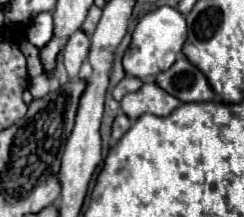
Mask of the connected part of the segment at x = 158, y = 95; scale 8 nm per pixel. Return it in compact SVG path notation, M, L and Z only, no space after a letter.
M145 82L137 92L125 94L121 100L121 108L129 118L139 118L141 114L155 114L167 116L171 114L181 102L159 88L155 82Z

